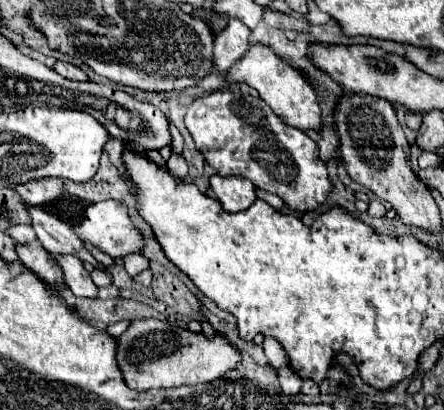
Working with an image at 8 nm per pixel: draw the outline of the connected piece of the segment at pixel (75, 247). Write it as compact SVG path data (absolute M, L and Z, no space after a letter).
M25 204L25 210L29 212L29 216L33 220L33 230L37 232L37 238L45 246L47 252L51 252L51 254L73 254L79 260L93 264L95 268L99 266L95 262L95 258L89 254L89 250L81 244L81 240L77 238L77 234L73 232L71 226L67 226L59 218L47 214L39 206Z

